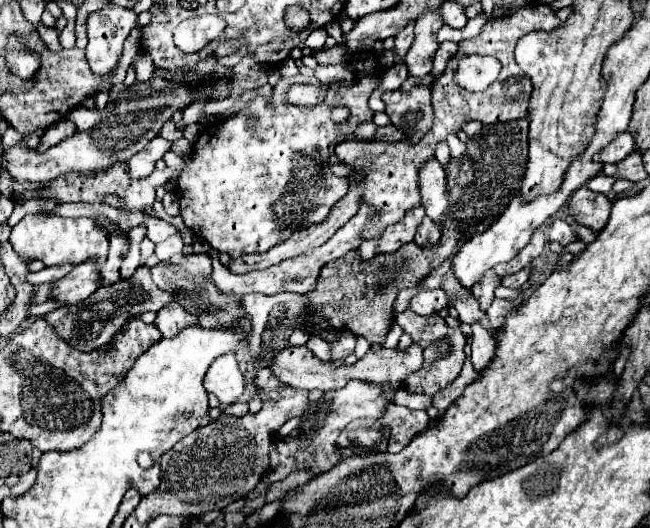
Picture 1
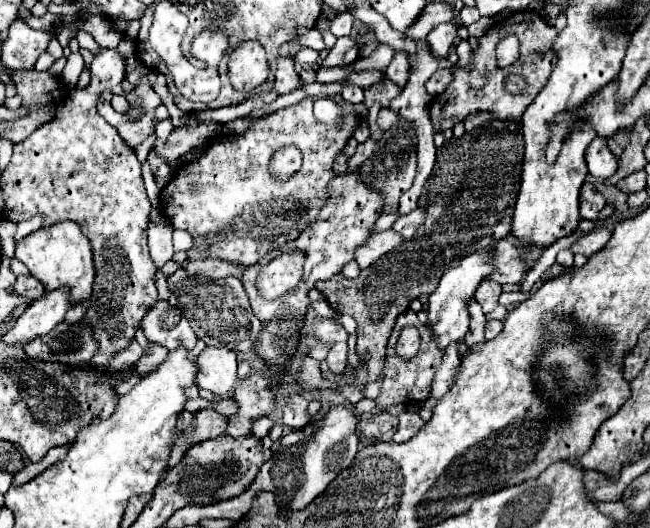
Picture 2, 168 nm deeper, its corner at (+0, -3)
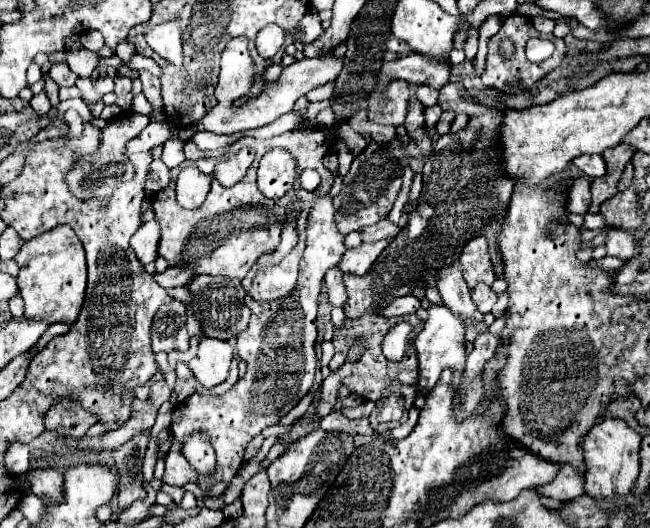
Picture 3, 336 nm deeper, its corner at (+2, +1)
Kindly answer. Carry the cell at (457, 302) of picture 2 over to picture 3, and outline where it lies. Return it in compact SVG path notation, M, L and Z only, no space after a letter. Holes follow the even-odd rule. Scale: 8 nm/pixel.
M431 304L427 312L429 318L425 322L425 328L415 338L419 356L419 388L433 388L443 368L453 368L457 380L461 380L461 374L465 370L465 324L443 304Z

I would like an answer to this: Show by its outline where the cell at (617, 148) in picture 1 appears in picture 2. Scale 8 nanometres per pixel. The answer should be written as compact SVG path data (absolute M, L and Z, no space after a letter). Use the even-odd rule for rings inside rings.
M593 138L593 142L585 150L585 162L589 168L589 174L595 178L609 178L615 174L615 156L611 154L609 146L601 138Z

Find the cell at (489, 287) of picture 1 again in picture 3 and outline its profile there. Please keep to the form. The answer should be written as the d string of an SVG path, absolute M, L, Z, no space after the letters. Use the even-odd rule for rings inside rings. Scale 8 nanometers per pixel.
M483 282L477 284L471 294L473 294L473 300L475 300L479 312L483 312L483 314L487 314L493 308L495 300L497 300L497 294L487 284L483 284Z

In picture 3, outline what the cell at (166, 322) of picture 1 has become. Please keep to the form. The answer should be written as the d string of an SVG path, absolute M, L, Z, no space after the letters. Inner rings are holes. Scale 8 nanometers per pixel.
M173 300L169 304L163 304L161 310L157 310L151 326L153 352L189 350L189 334L185 328L185 320L187 320L187 308L183 302Z

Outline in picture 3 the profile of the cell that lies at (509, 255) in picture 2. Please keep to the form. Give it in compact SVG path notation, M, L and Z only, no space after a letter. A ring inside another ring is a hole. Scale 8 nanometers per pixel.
M485 236L473 238L473 242L469 242L463 248L459 264L461 264L461 274L463 274L465 282L469 284L469 288L475 288L475 284L479 284L479 282L485 282L487 286L491 286L497 278L495 266L491 264L489 246L487 246Z

